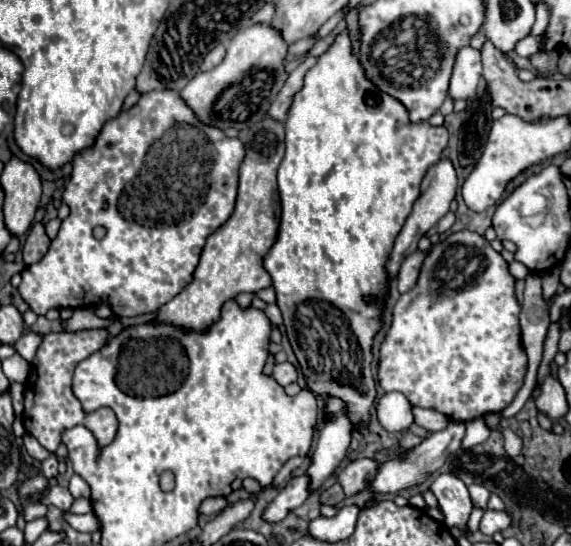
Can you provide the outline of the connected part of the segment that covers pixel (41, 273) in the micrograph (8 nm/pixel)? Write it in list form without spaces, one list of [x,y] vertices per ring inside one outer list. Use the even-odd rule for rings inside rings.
[[[173,89],[141,95],[133,107],[123,111],[119,119],[105,123],[93,149],[85,149],[73,159],[73,173],[63,193],[63,201],[71,213],[63,219],[47,255],[21,271],[19,293],[37,315],[45,315],[53,307],[79,309],[101,303],[107,303],[119,317],[157,311],[191,283],[207,237],[215,233],[235,209],[239,165],[245,157],[243,143],[227,137],[217,127],[205,125]],[[189,163],[199,167],[195,177],[187,173]],[[95,227],[107,229],[105,239],[97,241],[93,237]]]

